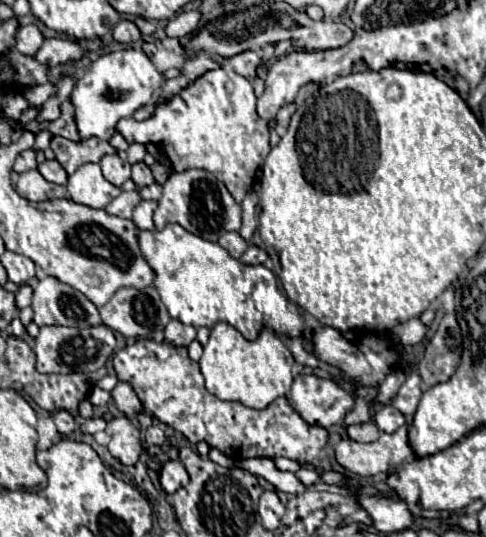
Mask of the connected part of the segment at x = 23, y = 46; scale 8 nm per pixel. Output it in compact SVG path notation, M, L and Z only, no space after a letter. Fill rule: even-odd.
M30 24L30 26L22 26L16 34L16 42L18 42L18 50L26 56L36 56L36 52L40 50L42 42L44 42L44 36L42 32L38 30L38 26Z

